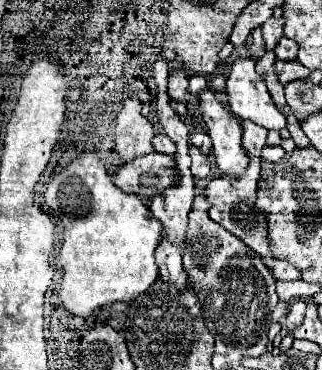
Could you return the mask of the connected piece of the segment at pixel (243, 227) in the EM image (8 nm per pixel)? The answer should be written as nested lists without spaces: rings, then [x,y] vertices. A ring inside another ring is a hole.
[[[243,120],[243,147],[247,147],[247,153],[251,155],[251,163],[247,167],[247,171],[243,173],[243,177],[239,179],[213,179],[207,187],[205,187],[205,195],[211,203],[209,209],[209,217],[219,223],[223,229],[227,229],[229,233],[233,233],[235,237],[239,237],[245,245],[249,245],[255,253],[259,253],[263,257],[263,261],[267,261],[267,267],[275,273],[275,279],[299,279],[299,269],[291,263],[285,261],[275,261],[269,247],[267,247],[267,233],[265,233],[265,215],[255,207],[255,193],[257,193],[257,183],[259,183],[259,171],[261,171],[261,149],[265,145],[267,139],[267,129],[251,123],[249,120]]]

